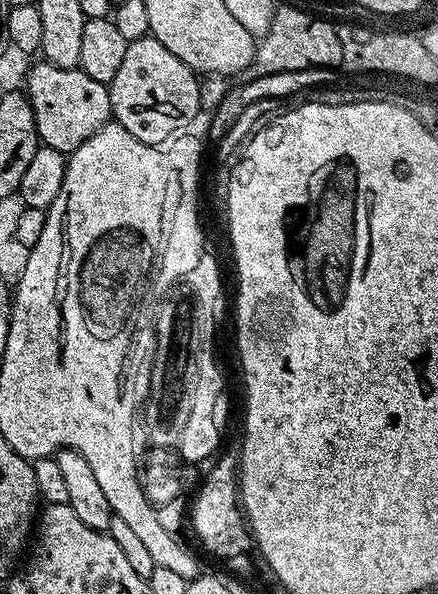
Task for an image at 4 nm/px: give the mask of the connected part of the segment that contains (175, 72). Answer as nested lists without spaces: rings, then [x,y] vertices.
[[[147,37],[127,43],[124,62],[108,85],[113,122],[145,143],[169,144],[202,111],[199,82],[196,72],[176,53],[168,53],[158,39]]]

